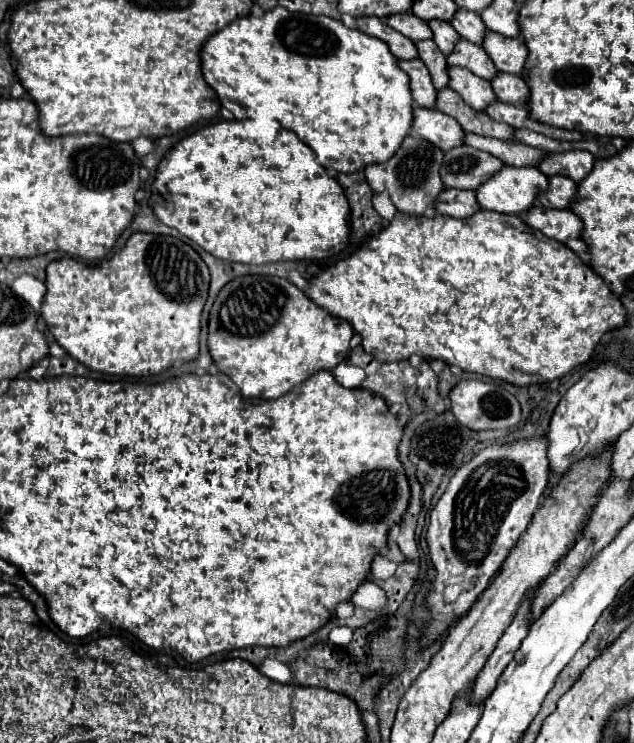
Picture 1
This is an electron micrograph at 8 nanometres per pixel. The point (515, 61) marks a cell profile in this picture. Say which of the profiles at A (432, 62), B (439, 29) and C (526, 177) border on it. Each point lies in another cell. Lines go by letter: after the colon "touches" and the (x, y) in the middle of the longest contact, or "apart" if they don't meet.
A: apart
B: apart
C: apart

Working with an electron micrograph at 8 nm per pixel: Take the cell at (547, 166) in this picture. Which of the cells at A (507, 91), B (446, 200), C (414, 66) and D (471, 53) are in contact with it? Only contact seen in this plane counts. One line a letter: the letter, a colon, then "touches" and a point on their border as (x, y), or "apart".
A: apart
B: apart
C: apart
D: apart

